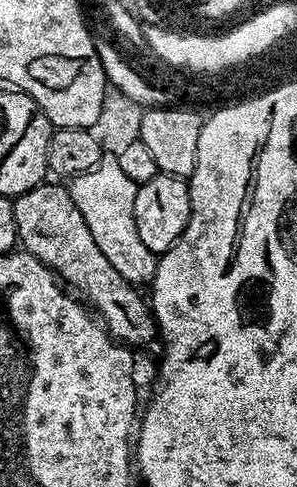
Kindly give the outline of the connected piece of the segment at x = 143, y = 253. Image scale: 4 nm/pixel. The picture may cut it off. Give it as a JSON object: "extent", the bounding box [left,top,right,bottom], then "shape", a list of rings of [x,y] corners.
{"extent":[67,155,159,287],"shape":[[[112,155],[102,156],[97,168],[72,178],[67,185],[71,199],[75,199],[75,207],[83,211],[83,219],[87,227],[91,227],[91,235],[95,235],[99,251],[111,259],[111,267],[115,267],[121,277],[141,287],[144,281],[145,284],[152,282],[159,257],[143,244],[139,231],[135,231],[133,204],[137,187],[134,181],[127,179],[127,174],[119,168],[116,156]]]}

